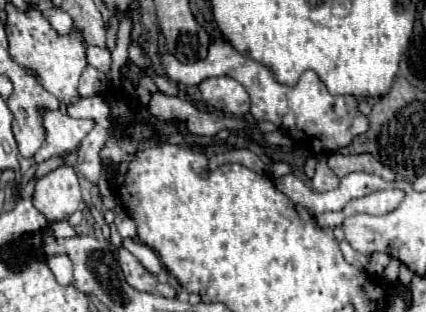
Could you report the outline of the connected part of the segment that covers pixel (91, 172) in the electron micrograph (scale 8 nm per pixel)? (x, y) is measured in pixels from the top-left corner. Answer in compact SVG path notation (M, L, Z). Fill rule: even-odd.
M99 121L97 127L93 127L77 147L77 171L93 185L97 185L101 177L103 167L101 167L99 151L109 137L111 137L111 123Z

